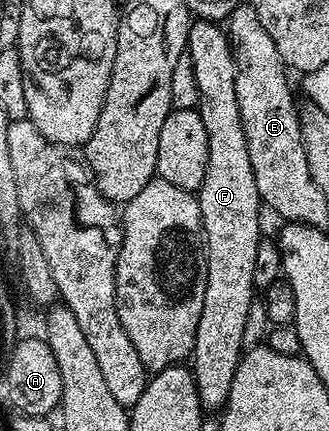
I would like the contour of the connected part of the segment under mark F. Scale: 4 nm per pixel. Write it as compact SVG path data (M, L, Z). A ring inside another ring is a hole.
M196 19L188 29L186 53L194 65L194 81L198 81L200 94L199 112L202 125L206 125L208 160L206 177L202 181L198 198L200 218L204 221L204 269L206 271L206 293L202 297L202 317L198 317L198 333L194 337L194 349L190 356L190 370L196 378L200 406L205 412L216 413L223 408L234 381L234 373L240 364L240 357L246 348L242 332L246 329L246 313L254 302L254 257L258 254L260 211L262 204L258 185L254 181L254 165L250 165L250 149L246 141L246 129L242 129L242 113L238 109L236 92L236 56L234 48L219 22Z

